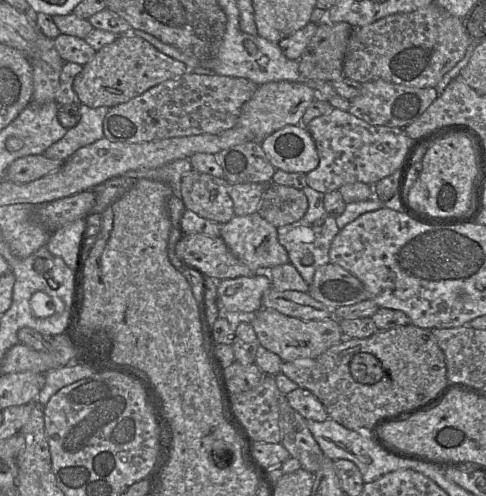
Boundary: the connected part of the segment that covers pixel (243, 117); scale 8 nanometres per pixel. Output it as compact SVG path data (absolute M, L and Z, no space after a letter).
M304 80L296 82L275 81L265 83L258 86L254 95L243 105L236 127L247 129L253 134L253 140L261 142L265 137L287 125L301 124L303 114L313 101L313 91Z

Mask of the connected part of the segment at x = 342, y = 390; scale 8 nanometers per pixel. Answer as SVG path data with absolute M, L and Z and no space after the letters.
M413 324L380 330L367 338L343 338L315 359L283 361L281 373L300 388L312 392L325 407L329 418L362 432L381 416L431 405L448 382L445 355L432 331Z

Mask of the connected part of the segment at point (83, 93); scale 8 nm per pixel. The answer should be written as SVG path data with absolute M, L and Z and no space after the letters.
M132 34L120 35L100 50L75 77L76 101L90 108L115 107L143 94L165 81L180 78L190 69Z

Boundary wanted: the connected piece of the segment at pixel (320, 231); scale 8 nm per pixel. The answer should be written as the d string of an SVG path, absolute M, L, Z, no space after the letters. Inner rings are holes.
M308 185L302 189L308 199L308 210L306 214L297 222L277 228L278 240L285 248L291 263L299 272L304 281L310 286L317 268L327 263L330 263L329 250L331 243L340 229L345 227L360 215L386 208L385 203L377 198L371 198L365 201L353 202L346 204L345 210L339 216L328 214L324 208L324 194L318 192ZM312 253L314 256L313 264L304 266L301 258L304 254Z

